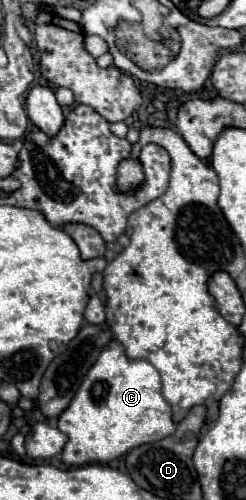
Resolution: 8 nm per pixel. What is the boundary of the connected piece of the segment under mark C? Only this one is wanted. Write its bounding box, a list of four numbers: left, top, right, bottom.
[56,340,176,466]

